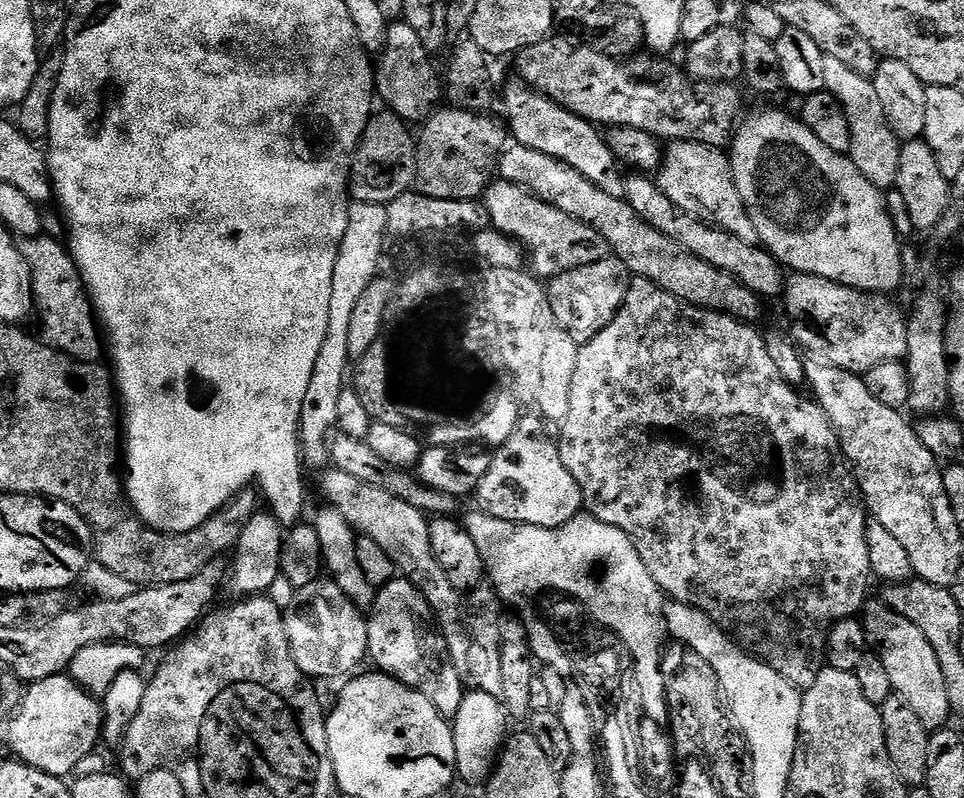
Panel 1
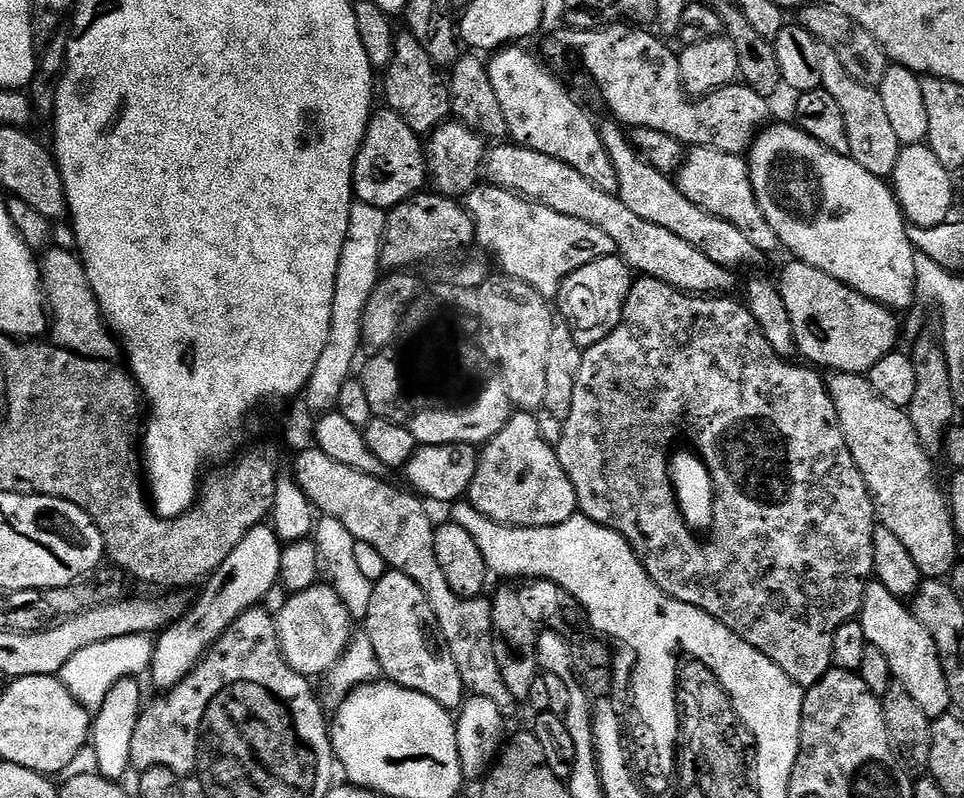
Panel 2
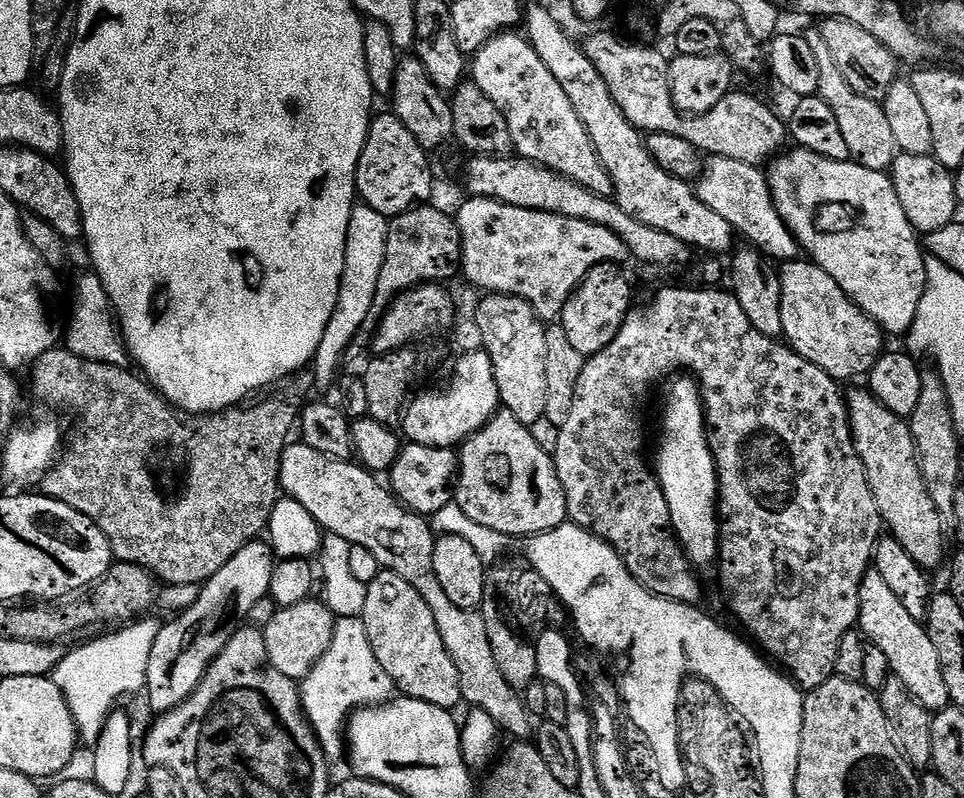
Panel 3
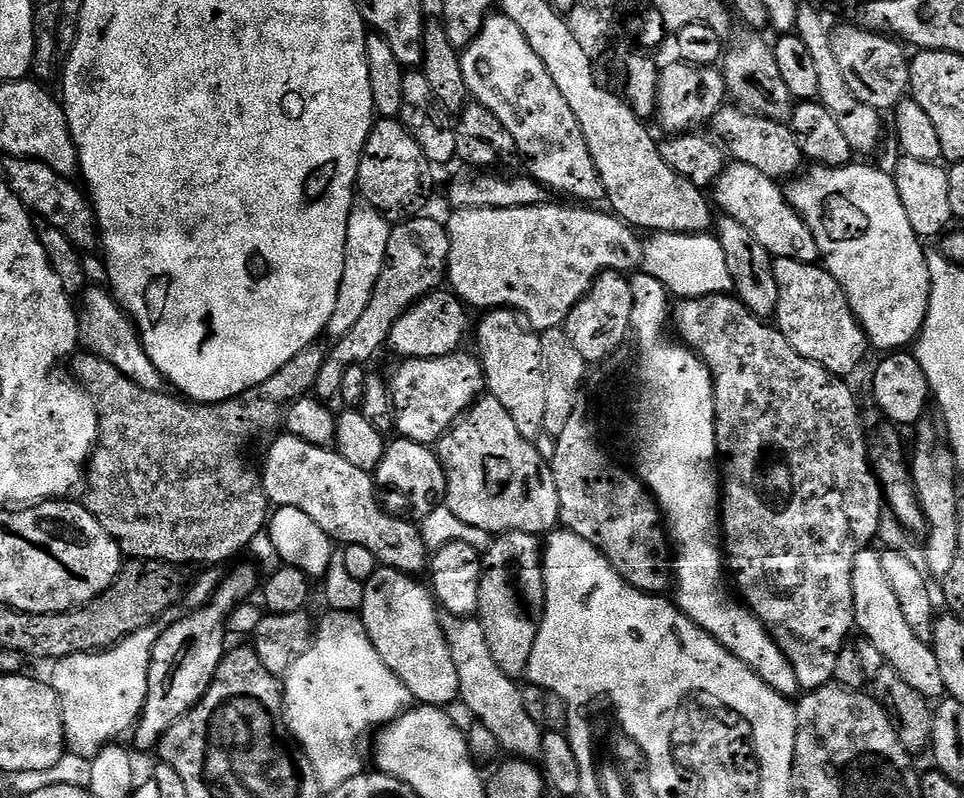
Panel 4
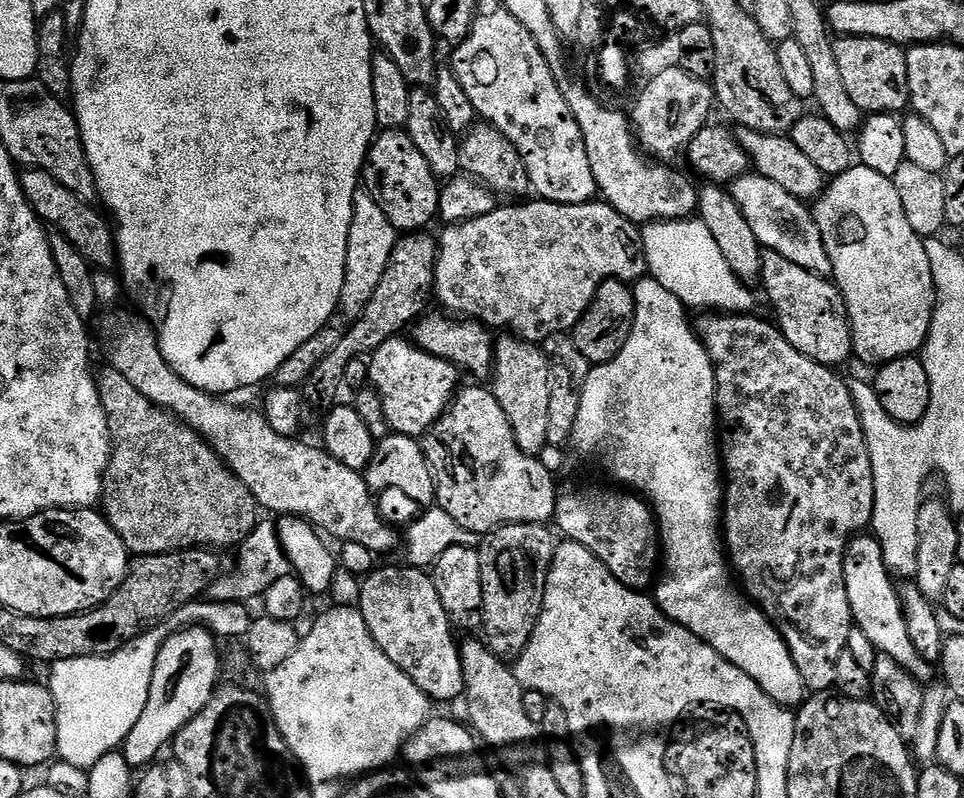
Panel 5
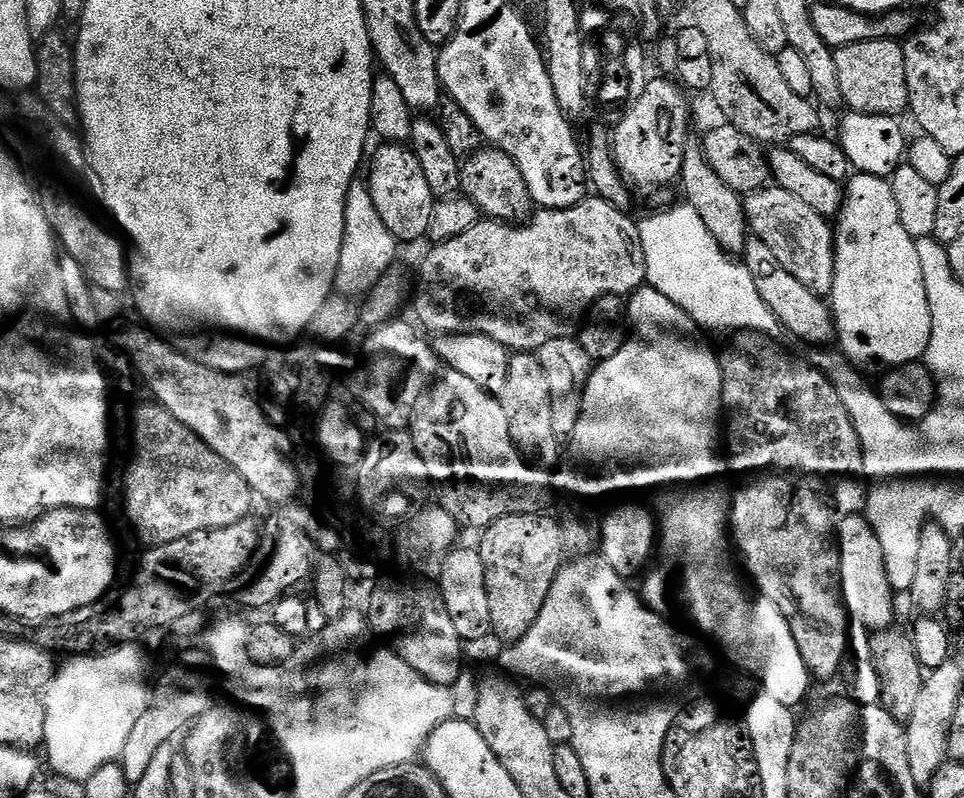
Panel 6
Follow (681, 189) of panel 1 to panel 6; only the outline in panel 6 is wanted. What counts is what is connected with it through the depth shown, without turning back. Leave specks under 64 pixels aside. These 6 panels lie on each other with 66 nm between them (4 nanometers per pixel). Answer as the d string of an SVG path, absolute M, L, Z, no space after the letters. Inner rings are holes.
M775 186L759 188L756 192L747 193L743 197L743 202L751 235L758 237L762 242L766 242L766 246L770 246L770 250L774 250L774 258L778 258L781 266L790 270L790 274L794 274L794 278L798 278L804 286L810 286L820 296L827 297L834 286L836 251L832 245L833 225L826 222L825 217L820 216L814 210L810 210L810 206L806 206L806 202L802 202L797 196L790 194L790 190L782 190Z

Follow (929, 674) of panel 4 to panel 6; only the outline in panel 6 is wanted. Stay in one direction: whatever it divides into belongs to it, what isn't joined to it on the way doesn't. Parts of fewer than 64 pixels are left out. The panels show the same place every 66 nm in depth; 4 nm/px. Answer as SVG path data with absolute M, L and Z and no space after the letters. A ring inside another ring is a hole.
M867 515L848 516L840 523L838 533L840 549L840 589L844 595L844 604L852 620L862 622L872 632L882 632L893 627L896 616L896 604L892 601L894 589L888 581L886 562L882 554L882 542L874 534Z

